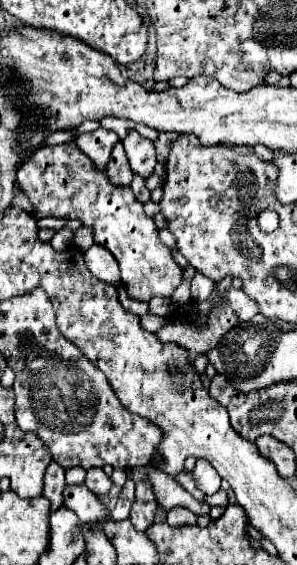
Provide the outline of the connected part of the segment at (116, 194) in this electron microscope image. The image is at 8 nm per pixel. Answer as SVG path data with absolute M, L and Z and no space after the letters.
M74 142L36 150L18 168L16 184L30 198L34 218L78 218L82 226L92 228L94 242L110 250L118 260L122 284L132 298L142 302L152 296L168 298L182 282L182 268L172 260L168 246L160 242L154 220L144 214L130 186L114 186L106 176L106 168L98 170Z

